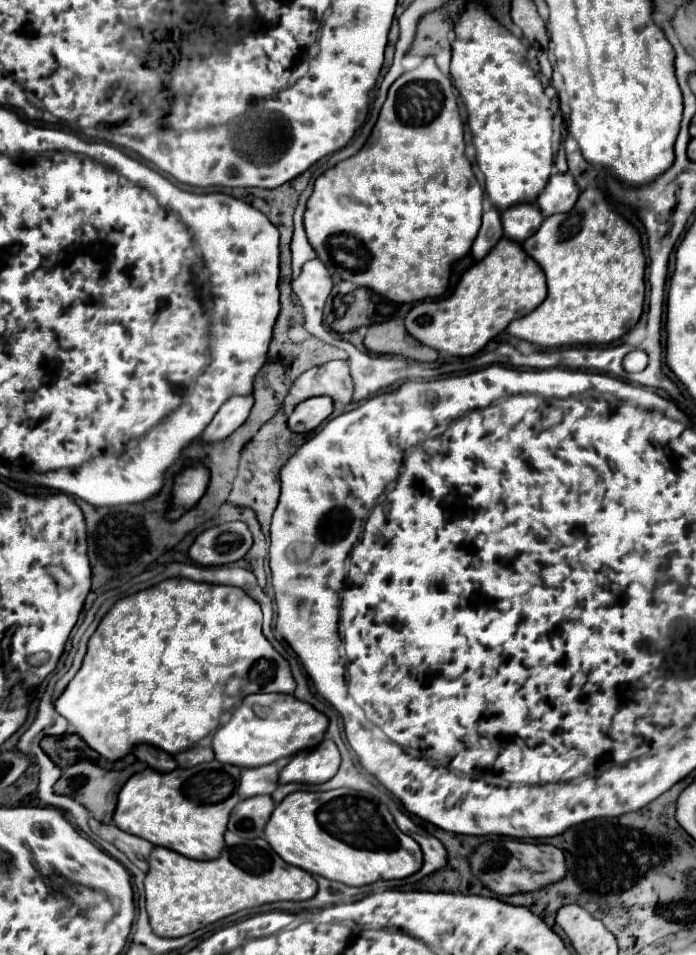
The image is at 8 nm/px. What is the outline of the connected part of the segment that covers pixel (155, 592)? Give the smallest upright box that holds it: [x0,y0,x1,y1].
[55,579,295,759]

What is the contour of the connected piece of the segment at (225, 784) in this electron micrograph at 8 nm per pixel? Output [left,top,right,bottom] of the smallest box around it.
[113,761,239,861]

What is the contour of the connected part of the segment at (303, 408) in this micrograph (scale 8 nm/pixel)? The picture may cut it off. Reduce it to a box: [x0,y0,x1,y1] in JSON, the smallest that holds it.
[287,397,333,433]

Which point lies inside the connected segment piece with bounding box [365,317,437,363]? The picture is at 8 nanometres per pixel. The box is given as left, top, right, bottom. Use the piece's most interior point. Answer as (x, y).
(390, 338)

